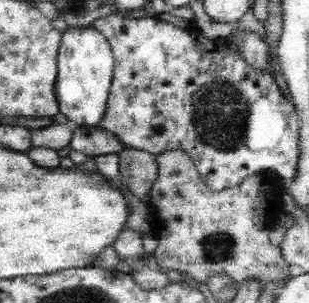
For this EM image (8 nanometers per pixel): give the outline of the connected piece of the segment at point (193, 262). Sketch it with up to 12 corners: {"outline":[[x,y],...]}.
{"outline":[[181,148],[147,194],[157,265],[204,287],[288,269],[256,213],[265,173],[213,192]]}

